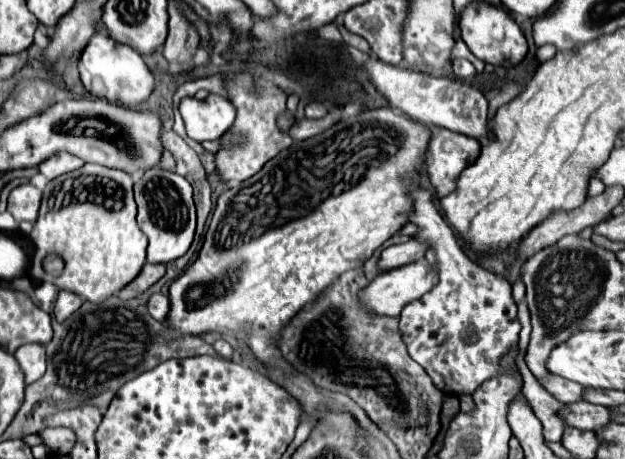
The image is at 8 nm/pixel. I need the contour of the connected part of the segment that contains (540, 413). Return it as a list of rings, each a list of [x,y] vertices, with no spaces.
[[[525,302],[519,304],[519,320],[521,320],[521,330],[519,337],[519,355],[517,356],[517,367],[523,376],[523,394],[527,398],[527,402],[531,404],[533,412],[537,414],[537,418],[543,424],[543,434],[547,442],[561,442],[567,422],[563,418],[563,408],[565,404],[559,402],[555,396],[551,396],[547,390],[543,390],[543,386],[537,382],[537,378],[533,376],[526,365],[525,356],[530,341],[531,324],[529,324],[529,310],[525,306]]]

